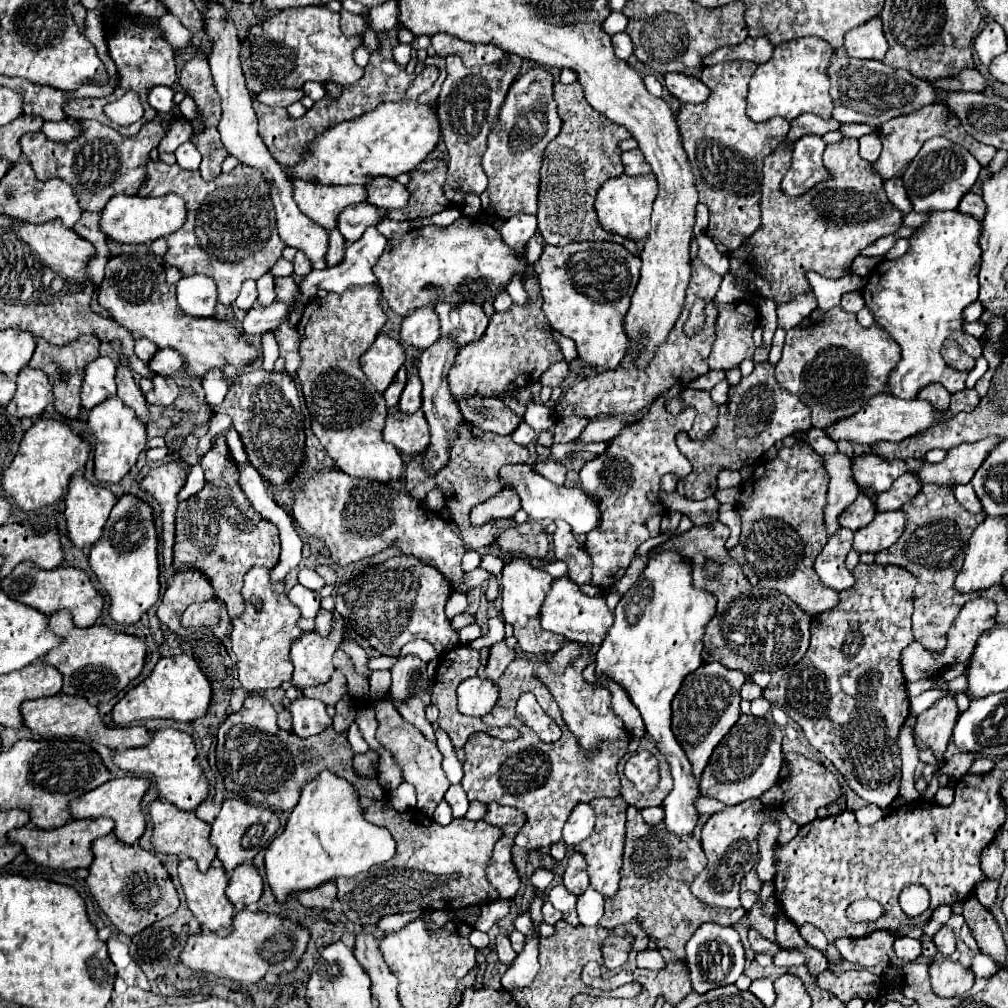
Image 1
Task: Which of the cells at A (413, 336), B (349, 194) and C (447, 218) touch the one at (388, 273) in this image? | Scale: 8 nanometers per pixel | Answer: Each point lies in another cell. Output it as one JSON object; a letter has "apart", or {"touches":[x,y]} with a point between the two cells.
{"A":{"touches":[418,309]},"B":"apart","C":{"touches":[437,224]}}

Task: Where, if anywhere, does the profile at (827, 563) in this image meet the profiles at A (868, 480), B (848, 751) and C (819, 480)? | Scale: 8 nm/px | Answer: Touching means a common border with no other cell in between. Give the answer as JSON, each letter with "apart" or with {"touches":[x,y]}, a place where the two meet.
{"A":"apart","B":{"touches":[850,585]},"C":{"touches":[817,574]}}

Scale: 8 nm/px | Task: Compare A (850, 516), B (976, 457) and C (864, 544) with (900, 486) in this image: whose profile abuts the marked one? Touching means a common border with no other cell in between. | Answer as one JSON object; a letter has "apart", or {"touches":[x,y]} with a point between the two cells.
{"A":{"touches":[874,504]},"B":{"touches":[917,478]},"C":{"touches":[888,510]}}

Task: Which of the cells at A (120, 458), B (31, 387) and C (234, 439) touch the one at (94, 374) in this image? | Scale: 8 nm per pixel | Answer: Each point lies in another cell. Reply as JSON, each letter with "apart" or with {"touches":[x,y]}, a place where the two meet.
{"A":{"touches":[100,403]},"B":"apart","C":"apart"}

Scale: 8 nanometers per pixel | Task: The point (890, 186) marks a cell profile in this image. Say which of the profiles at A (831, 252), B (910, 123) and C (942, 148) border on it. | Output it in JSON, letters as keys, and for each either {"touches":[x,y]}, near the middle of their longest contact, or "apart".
{"A":{"touches":[889,200]},"B":{"touches":[891,178]},"C":{"touches":[906,193]}}

